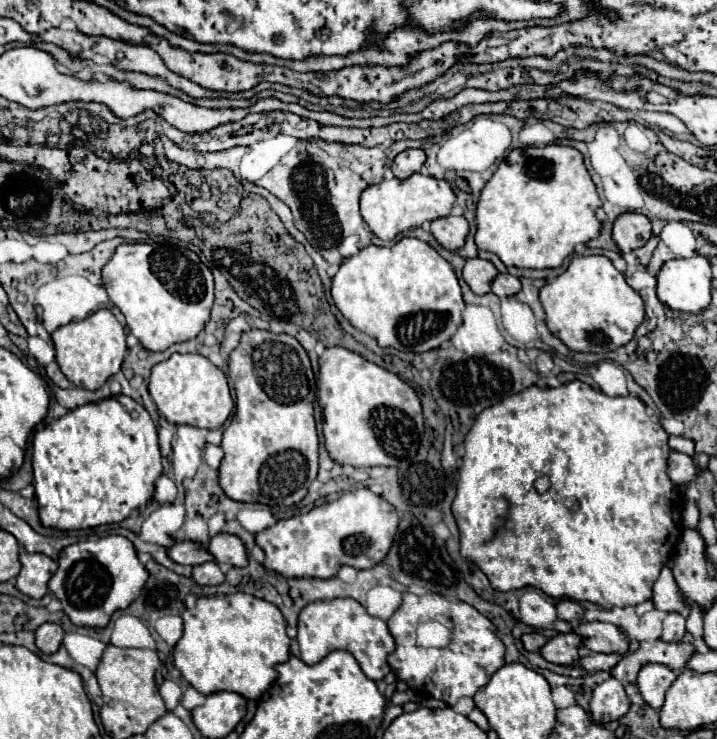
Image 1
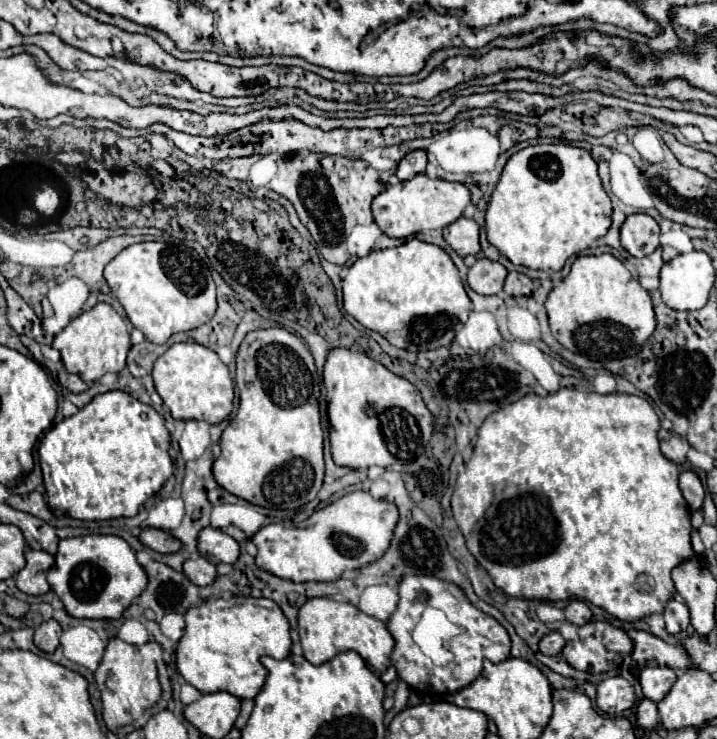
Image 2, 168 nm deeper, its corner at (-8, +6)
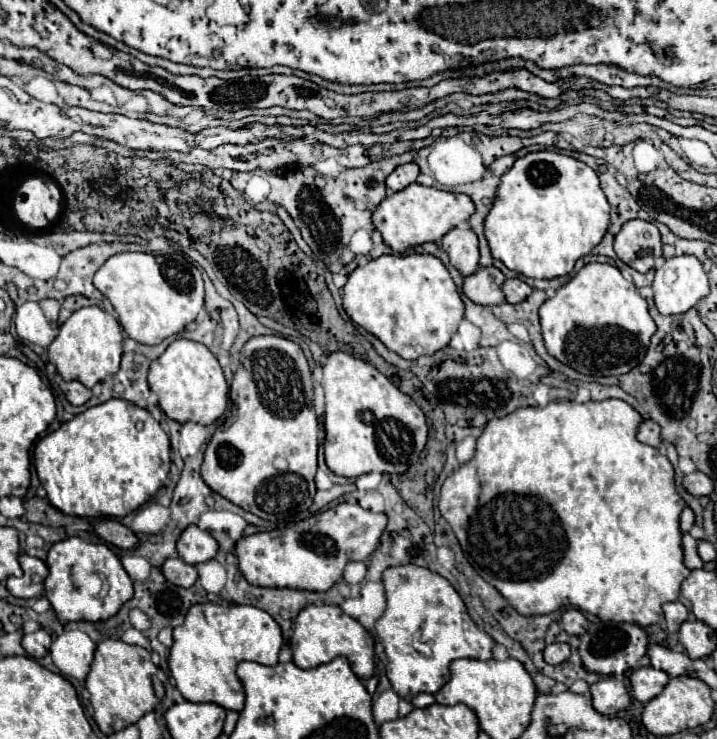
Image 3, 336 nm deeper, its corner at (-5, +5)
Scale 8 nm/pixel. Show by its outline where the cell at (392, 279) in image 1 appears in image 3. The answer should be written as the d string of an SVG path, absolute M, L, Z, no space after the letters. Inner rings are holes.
M385 254L375 260L369 260L365 266L357 266L343 286L343 310L347 316L379 338L389 350L397 352L401 358L417 360L425 354L435 354L437 350L445 348L457 330L465 306L457 292L457 286L443 266L443 262L431 254Z

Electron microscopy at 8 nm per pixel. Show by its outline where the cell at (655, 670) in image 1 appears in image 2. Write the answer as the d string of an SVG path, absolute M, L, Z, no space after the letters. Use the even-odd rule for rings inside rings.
M648 665L640 671L638 675L640 687L646 699L658 703L666 697L666 693L672 689L676 681L676 671L670 667L660 667L660 665Z

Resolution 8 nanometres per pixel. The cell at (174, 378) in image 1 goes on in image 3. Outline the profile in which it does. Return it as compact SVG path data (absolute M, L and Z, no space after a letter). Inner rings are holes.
M179 338L149 366L149 388L159 396L159 406L175 422L213 424L229 404L229 386L217 358L199 342Z

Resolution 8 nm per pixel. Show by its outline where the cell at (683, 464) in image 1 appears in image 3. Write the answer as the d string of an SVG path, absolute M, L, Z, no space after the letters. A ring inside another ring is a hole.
M645 420L639 428L639 434L637 438L643 442L643 444L649 444L653 448L659 448L661 446L661 428L653 422L653 420Z

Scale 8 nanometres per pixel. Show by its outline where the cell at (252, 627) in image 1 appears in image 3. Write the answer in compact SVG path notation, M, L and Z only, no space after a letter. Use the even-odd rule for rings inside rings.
M195 604L189 608L185 622L173 630L173 646L169 652L169 668L177 682L177 690L189 702L215 702L227 710L243 710L245 690L237 676L237 664L243 660L273 666L279 662L283 644L281 628L271 614L257 606L241 604Z

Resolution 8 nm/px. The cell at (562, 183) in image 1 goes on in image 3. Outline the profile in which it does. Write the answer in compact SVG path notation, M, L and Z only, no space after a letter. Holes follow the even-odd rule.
M539 150L517 158L511 170L501 176L493 206L485 218L485 238L493 258L501 260L509 270L529 278L557 278L569 274L575 262L601 242L607 226L609 202L599 188L595 170L557 150Z

